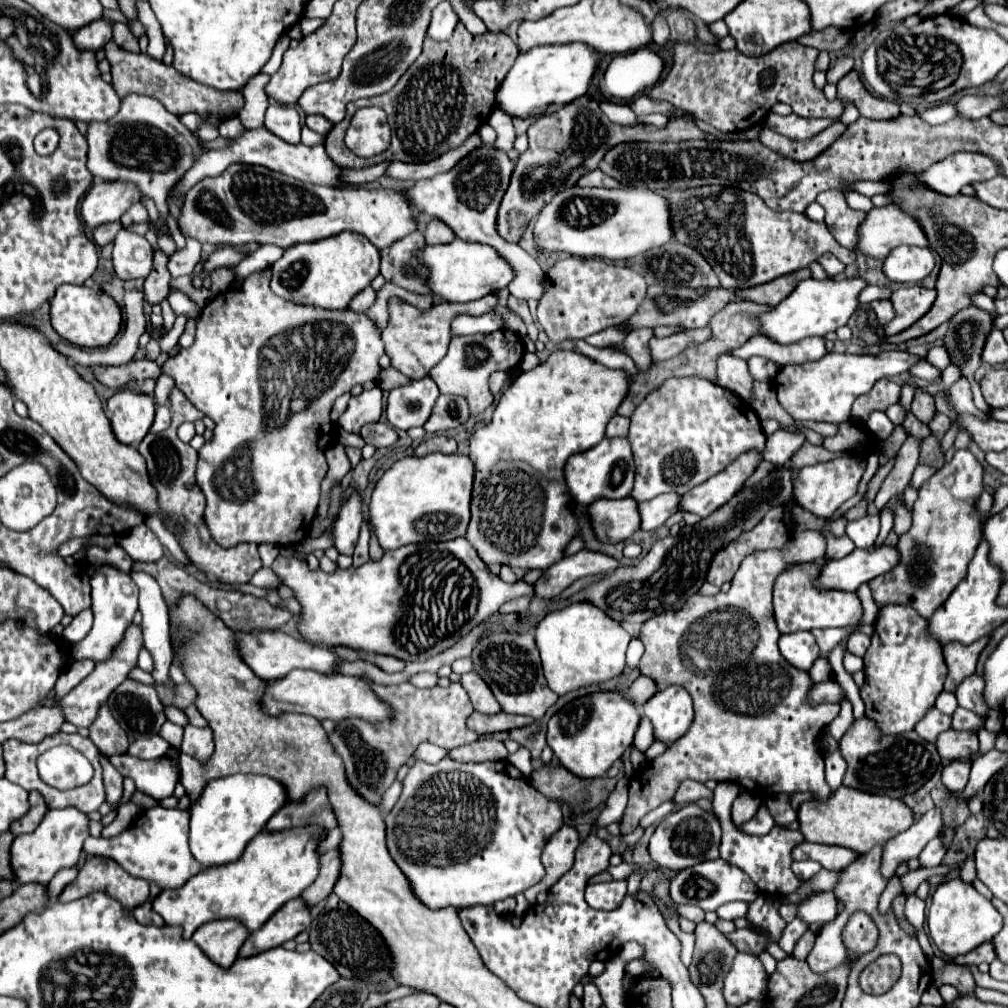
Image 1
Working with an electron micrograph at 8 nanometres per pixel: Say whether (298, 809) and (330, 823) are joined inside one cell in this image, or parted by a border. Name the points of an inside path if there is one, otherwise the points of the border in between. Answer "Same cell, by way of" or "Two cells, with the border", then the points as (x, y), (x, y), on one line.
Same cell, by way of (315, 817)

